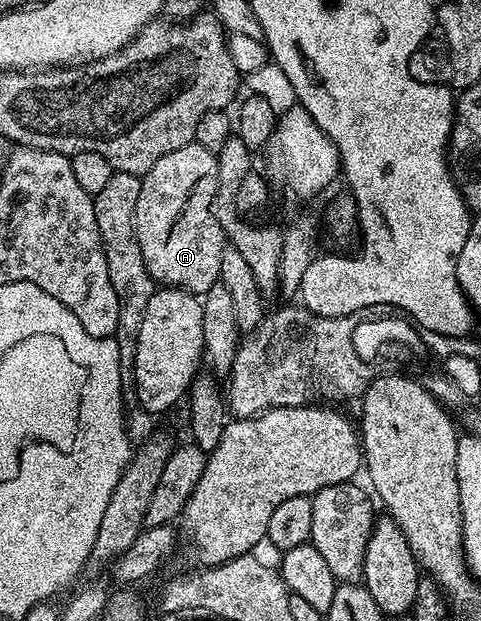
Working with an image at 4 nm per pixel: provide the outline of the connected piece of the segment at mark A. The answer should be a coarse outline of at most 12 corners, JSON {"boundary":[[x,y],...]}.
{"boundary":[[193,143],[142,177],[136,235],[159,286],[205,295],[226,236],[218,158]]}

